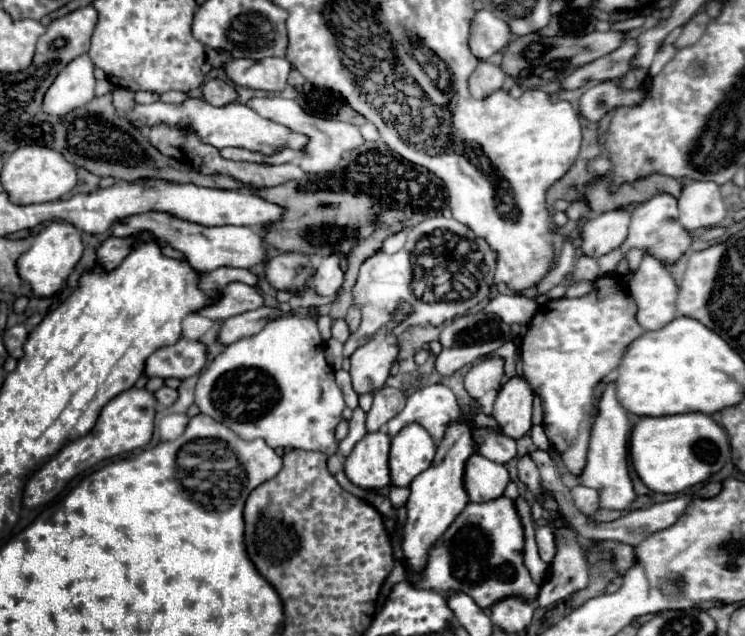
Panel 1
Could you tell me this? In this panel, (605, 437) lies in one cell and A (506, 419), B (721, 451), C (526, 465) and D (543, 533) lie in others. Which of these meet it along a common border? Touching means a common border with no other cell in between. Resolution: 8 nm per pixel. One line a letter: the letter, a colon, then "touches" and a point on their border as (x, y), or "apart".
A: apart
B: touches (627, 447)
C: apart
D: apart

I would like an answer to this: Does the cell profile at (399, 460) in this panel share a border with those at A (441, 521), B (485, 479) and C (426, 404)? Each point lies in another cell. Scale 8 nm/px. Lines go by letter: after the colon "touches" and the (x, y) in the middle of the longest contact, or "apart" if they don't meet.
A: touches (426, 469)
B: apart
C: touches (420, 426)

